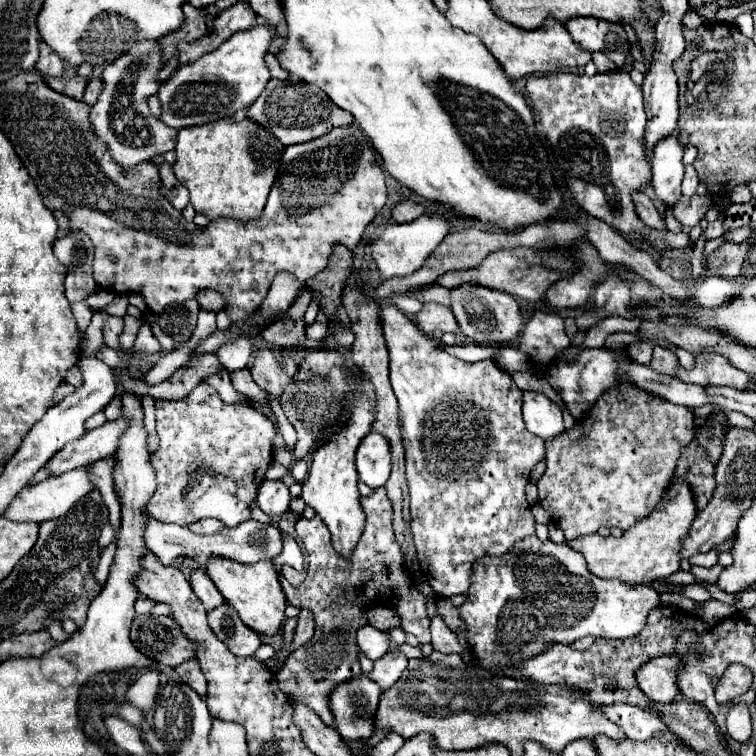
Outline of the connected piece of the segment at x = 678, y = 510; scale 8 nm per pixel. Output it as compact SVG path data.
M674 482L656 508L646 518L638 520L636 526L628 528L624 536L604 538L600 534L588 534L576 540L568 540L568 544L584 556L586 566L594 576L604 580L616 578L632 586L650 586L652 582L664 580L680 570L680 540L688 534L696 514L698 510L688 484Z

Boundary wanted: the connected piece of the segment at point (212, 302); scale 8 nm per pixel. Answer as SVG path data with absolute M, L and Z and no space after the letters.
M202 290L202 292L198 292L196 300L200 302L200 306L202 306L204 310L212 310L212 312L220 312L220 310L224 310L224 298L218 296L218 292Z

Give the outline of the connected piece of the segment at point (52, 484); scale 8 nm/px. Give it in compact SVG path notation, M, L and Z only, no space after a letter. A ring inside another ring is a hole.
M82 466L82 468L76 468L76 470L70 470L66 474L60 474L60 476L52 476L48 480L42 480L38 482L36 486L26 486L18 492L18 496L12 500L12 504L6 508L4 516L8 516L10 520L28 520L28 522L46 522L46 520L52 520L52 518L60 518L64 516L82 496L86 496L88 492L92 492L96 488L96 484L90 480L88 476L88 466Z

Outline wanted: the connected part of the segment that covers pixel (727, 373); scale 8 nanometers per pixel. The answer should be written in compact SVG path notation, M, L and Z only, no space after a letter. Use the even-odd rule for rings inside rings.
M702 352L696 354L696 368L694 370L684 370L680 368L680 380L692 382L698 386L728 386L728 388L738 388L744 390L750 376L734 366L730 362L714 352Z

